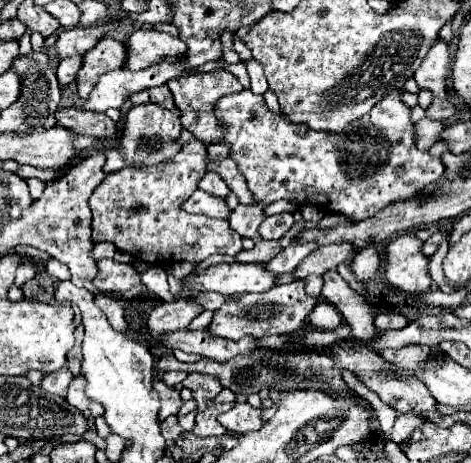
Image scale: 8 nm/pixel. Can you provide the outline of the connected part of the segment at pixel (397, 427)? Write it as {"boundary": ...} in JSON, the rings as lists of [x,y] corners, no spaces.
{"boundary":[[[414,413],[398,415],[398,417],[396,417],[396,423],[394,423],[394,427],[392,427],[392,433],[390,433],[390,435],[382,435],[382,437],[402,443],[402,441],[408,439],[408,437],[412,435],[412,431],[416,431],[424,421],[426,421],[426,419],[424,419],[422,415],[414,415]]]}

